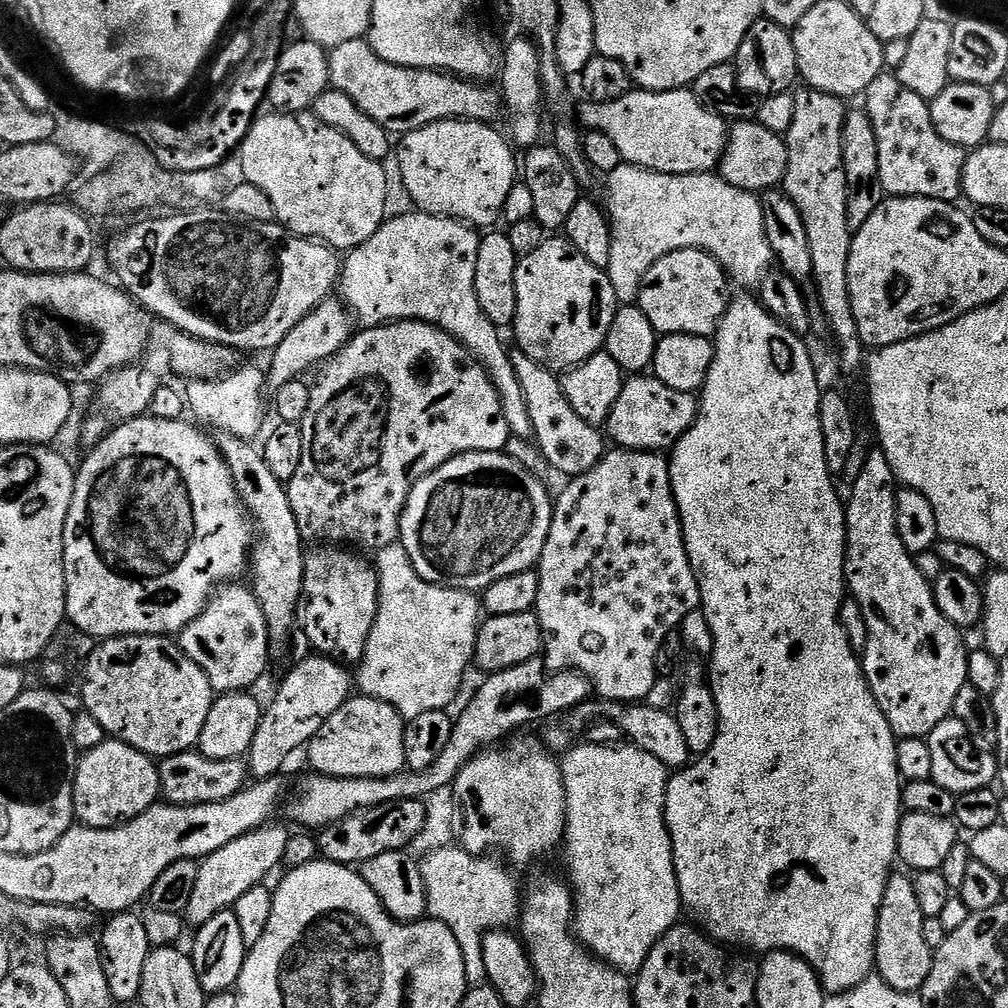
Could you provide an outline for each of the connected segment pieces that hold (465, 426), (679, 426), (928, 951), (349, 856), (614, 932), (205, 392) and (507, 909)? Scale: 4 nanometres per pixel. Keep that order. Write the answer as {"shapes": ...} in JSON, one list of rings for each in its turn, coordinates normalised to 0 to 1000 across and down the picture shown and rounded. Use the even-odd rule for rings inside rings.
{"shapes":[[[[399,317],[379,321],[375,325],[361,325],[350,332],[341,346],[327,354],[316,369],[317,374],[312,379],[309,378],[306,386],[306,406],[302,416],[297,418],[300,431],[300,458],[296,458],[296,470],[292,470],[292,474],[284,480],[288,506],[292,506],[298,533],[303,538],[348,542],[353,546],[362,544],[363,547],[369,548],[368,550],[376,549],[377,545],[396,537],[397,510],[401,507],[401,499],[405,497],[407,486],[415,477],[423,474],[423,470],[435,466],[435,462],[441,460],[447,452],[457,452],[460,448],[500,448],[503,445],[506,430],[502,415],[496,408],[496,392],[491,381],[475,360],[462,356],[456,342],[444,330],[438,329],[429,321],[419,321],[415,317]],[[381,385],[409,385],[409,401],[403,402],[401,409],[385,409],[381,413]]],[[[631,371],[620,376],[613,391],[613,399],[603,412],[602,432],[607,432],[608,441],[628,448],[654,449],[655,444],[666,445],[683,429],[683,424],[690,418],[692,397],[688,390],[665,387],[647,371]]],[[[886,867],[881,871],[881,881],[875,891],[869,920],[869,959],[874,972],[892,984],[912,985],[919,970],[923,970],[923,958],[927,947],[926,938],[921,938],[917,926],[919,910],[907,891],[907,879],[899,868]]],[[[421,794],[383,796],[379,800],[352,806],[341,813],[324,817],[315,825],[316,848],[332,857],[360,859],[367,851],[375,851],[375,847],[404,842],[404,837],[411,836],[421,825],[421,816],[425,813],[425,806],[421,800]]],[[[576,737],[576,742],[564,741],[558,750],[558,767],[560,777],[560,822],[558,832],[558,846],[563,852],[563,873],[566,888],[569,890],[569,925],[576,937],[604,959],[620,966],[634,965],[636,958],[641,954],[645,942],[649,942],[651,936],[658,931],[666,921],[672,920],[674,909],[677,909],[673,871],[669,863],[667,850],[667,832],[659,814],[659,789],[663,783],[665,773],[664,763],[653,756],[647,748],[630,740],[603,741]]],[[[238,363],[221,375],[189,378],[186,382],[187,389],[185,387],[186,408],[189,411],[191,409],[199,422],[207,421],[208,424],[215,425],[215,430],[235,433],[237,437],[253,438],[253,433],[259,432],[258,424],[262,421],[263,390],[260,388],[260,382],[263,377],[263,370],[259,366],[257,369],[254,365]]],[[[455,839],[437,841],[426,847],[417,857],[421,872],[421,882],[425,888],[425,899],[430,910],[436,911],[448,924],[462,958],[465,977],[477,975],[476,933],[480,926],[489,921],[503,922],[504,917],[513,912],[514,889],[512,893],[512,873],[483,848],[469,849]]]]}

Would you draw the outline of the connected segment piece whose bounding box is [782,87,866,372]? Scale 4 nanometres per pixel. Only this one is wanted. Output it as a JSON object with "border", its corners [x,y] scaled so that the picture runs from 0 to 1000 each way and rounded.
{"border":[[[799,86],[798,91],[789,92],[788,119],[784,121],[780,132],[782,145],[782,168],[778,174],[776,189],[785,196],[796,214],[800,224],[800,236],[804,240],[804,260],[806,276],[812,295],[812,303],[821,316],[821,325],[829,336],[829,345],[833,348],[833,361],[841,369],[854,368],[859,346],[853,340],[851,323],[847,319],[847,310],[841,291],[841,253],[845,247],[846,231],[841,220],[841,178],[837,172],[837,154],[835,153],[835,129],[839,114],[838,100],[832,95],[813,91],[811,87]]]}

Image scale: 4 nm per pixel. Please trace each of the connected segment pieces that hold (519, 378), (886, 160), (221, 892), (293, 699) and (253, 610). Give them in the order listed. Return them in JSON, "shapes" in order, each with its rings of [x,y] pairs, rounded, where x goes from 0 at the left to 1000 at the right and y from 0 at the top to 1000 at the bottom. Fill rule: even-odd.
{"shapes":[[[[515,347],[507,350],[508,362],[516,390],[520,396],[520,408],[524,410],[524,423],[530,439],[542,458],[548,463],[549,469],[557,468],[560,474],[581,470],[593,459],[600,450],[600,434],[594,433],[588,422],[582,421],[569,411],[556,382],[556,373],[547,365],[539,365],[520,349]]],[[[881,69],[874,71],[871,77],[867,77],[867,81],[863,81],[863,85],[855,92],[856,99],[856,110],[860,111],[863,121],[867,125],[867,137],[871,141],[869,178],[872,186],[877,186],[881,189],[880,193],[885,196],[914,194],[920,198],[951,199],[954,194],[952,177],[956,171],[958,151],[957,148],[946,145],[946,141],[938,141],[938,137],[935,137],[935,133],[931,133],[925,120],[922,100],[907,93],[907,89],[899,89],[899,85],[895,85],[891,76]]],[[[267,815],[248,827],[240,827],[240,831],[232,831],[232,835],[220,839],[220,843],[197,854],[196,876],[192,878],[192,884],[188,886],[188,895],[181,907],[188,918],[191,917],[191,922],[198,922],[217,905],[227,904],[234,898],[236,891],[244,887],[244,883],[259,880],[265,874],[262,872],[274,860],[277,862],[281,858],[288,825],[274,816]]],[[[307,649],[282,671],[270,695],[261,703],[256,716],[256,728],[244,751],[245,765],[254,774],[269,774],[279,769],[282,757],[301,743],[319,724],[323,712],[331,708],[350,689],[351,675],[340,658],[322,650]]],[[[227,577],[211,590],[202,607],[177,629],[179,644],[202,666],[211,688],[246,687],[266,663],[266,618],[249,582]]]]}

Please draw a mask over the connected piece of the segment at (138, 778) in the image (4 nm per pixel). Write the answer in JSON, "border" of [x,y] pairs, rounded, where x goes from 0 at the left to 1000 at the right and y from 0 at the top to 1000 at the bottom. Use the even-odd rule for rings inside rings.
{"border":[[[104,732],[99,739],[93,740],[87,746],[82,747],[78,751],[75,760],[75,771],[73,772],[73,810],[76,814],[82,820],[85,821],[118,821],[121,817],[127,817],[133,812],[137,812],[144,804],[150,802],[152,798],[156,797],[160,793],[159,785],[159,764],[156,755],[152,751],[147,750],[143,746],[133,744],[133,740],[123,738],[120,734],[112,734],[110,732]]]}

